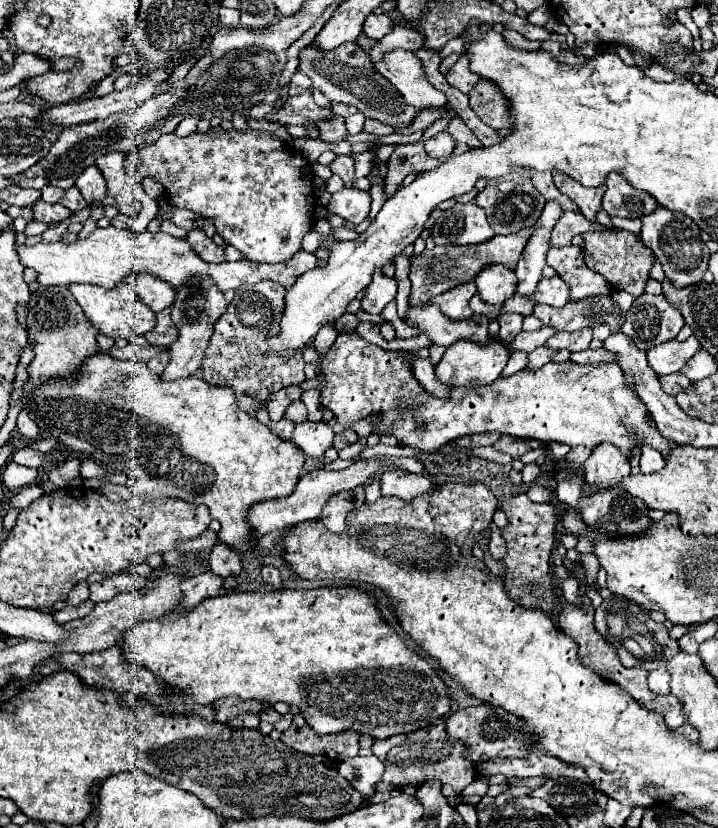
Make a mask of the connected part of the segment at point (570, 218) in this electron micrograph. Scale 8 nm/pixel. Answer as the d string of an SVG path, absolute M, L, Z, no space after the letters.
M565 211L559 221L555 223L553 231L551 231L551 247L565 247L571 245L571 237L577 233L587 233L587 231L611 231L615 227L605 227L605 225L593 225L591 221L587 221L583 215L575 213L575 211Z

